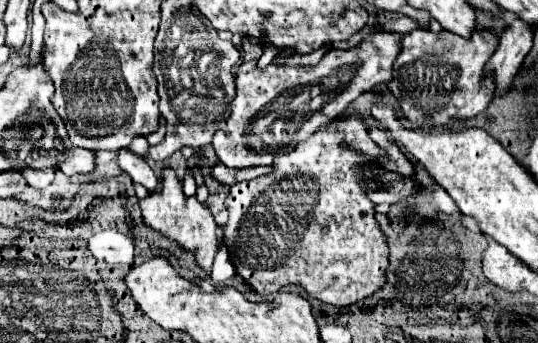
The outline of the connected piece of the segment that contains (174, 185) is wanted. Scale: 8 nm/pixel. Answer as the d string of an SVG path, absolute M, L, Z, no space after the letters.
M170 166L162 168L162 190L148 192L148 196L140 200L140 208L142 208L142 218L150 228L176 240L186 250L192 250L200 266L204 266L204 270L210 272L214 254L218 250L218 224L214 222L212 212L202 202L198 202L196 196L186 196L182 192L182 182L176 176L174 168Z

